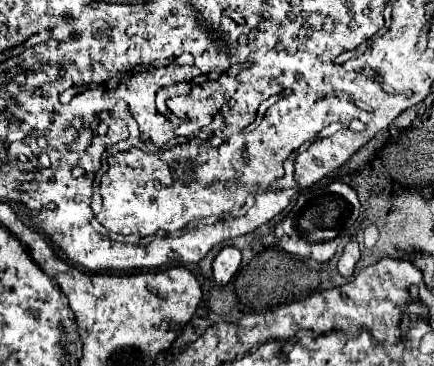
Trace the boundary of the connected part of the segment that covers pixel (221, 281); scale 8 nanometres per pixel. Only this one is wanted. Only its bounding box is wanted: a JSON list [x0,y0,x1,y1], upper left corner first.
[213,246,241,286]

